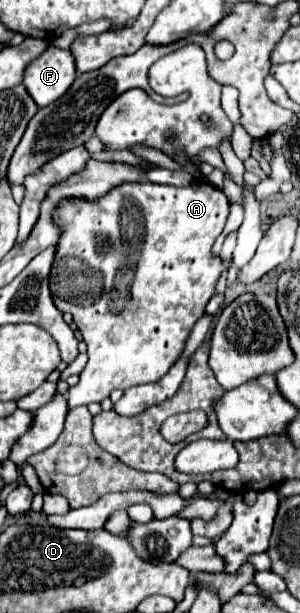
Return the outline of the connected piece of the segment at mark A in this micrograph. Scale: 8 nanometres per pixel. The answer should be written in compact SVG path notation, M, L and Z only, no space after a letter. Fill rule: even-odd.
M139 181L139 183L121 183L117 187L113 187L107 195L103 195L101 199L95 199L93 203L89 203L89 199L71 198L65 199L65 203L57 205L57 215L53 215L53 219L57 219L57 225L61 228L59 236L59 245L55 249L55 259L53 259L53 267L51 267L51 275L49 275L49 289L51 295L55 297L55 307L59 307L63 313L71 313L75 325L79 327L79 331L83 333L83 341L87 343L87 355L89 361L85 365L85 369L79 375L79 383L75 387L69 389L69 407L77 407L77 405L89 405L91 401L103 401L111 395L113 389L129 389L135 385L143 385L143 383L153 383L157 379L161 379L169 367L179 359L187 335L191 331L191 327L195 325L197 319L203 317L205 313L205 305L209 303L209 299L215 293L215 285L221 277L223 271L229 271L231 265L225 265L225 261L219 255L213 255L213 245L215 239L223 233L223 227L227 223L227 215L229 215L229 201L225 197L225 193L221 189L211 187L209 183L203 181L195 181L189 187L171 187L171 185L155 185L149 181ZM131 255L139 255L139 261L135 265L129 263Z

